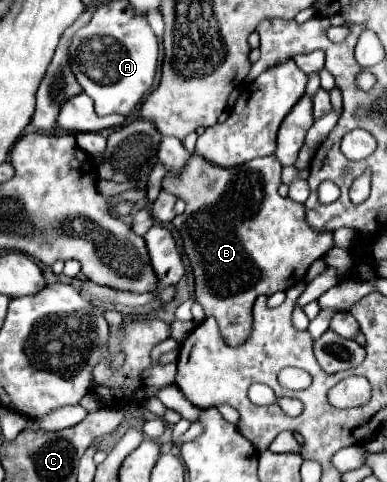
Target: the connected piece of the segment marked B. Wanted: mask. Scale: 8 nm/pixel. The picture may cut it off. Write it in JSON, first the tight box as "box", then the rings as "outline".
{"box":[162,154,334,346],"outline":[[[192,154],[192,156],[188,158],[188,162],[184,164],[184,170],[182,170],[180,174],[176,174],[176,176],[164,176],[164,180],[162,180],[162,188],[164,188],[166,192],[170,192],[170,194],[174,194],[174,196],[178,196],[178,198],[182,198],[182,200],[186,200],[186,210],[184,210],[180,216],[176,216],[176,218],[172,220],[172,224],[174,224],[174,228],[178,230],[178,234],[182,236],[184,254],[188,256],[190,266],[192,266],[196,302],[204,308],[206,316],[216,318],[216,322],[218,322],[218,326],[220,326],[220,332],[222,332],[224,340],[226,340],[230,346],[242,344],[242,342],[246,340],[246,336],[250,334],[250,328],[252,328],[252,306],[254,306],[254,300],[256,300],[260,294],[272,296],[272,294],[278,292],[278,290],[288,290],[288,288],[292,288],[294,284],[302,282],[302,280],[304,280],[304,274],[306,274],[306,270],[308,270],[308,266],[310,266],[314,260],[322,258],[322,256],[334,246],[334,242],[332,242],[332,232],[316,232],[316,230],[312,230],[312,228],[306,224],[304,206],[302,206],[302,204],[296,204],[296,202],[292,202],[290,198],[282,198],[282,196],[278,194],[280,170],[282,170],[282,166],[280,166],[280,162],[278,162],[274,156],[254,158],[252,162],[246,162],[246,164],[240,164],[240,166],[222,168],[222,166],[216,166],[216,164],[208,162],[206,158],[200,158],[198,154]]]}

